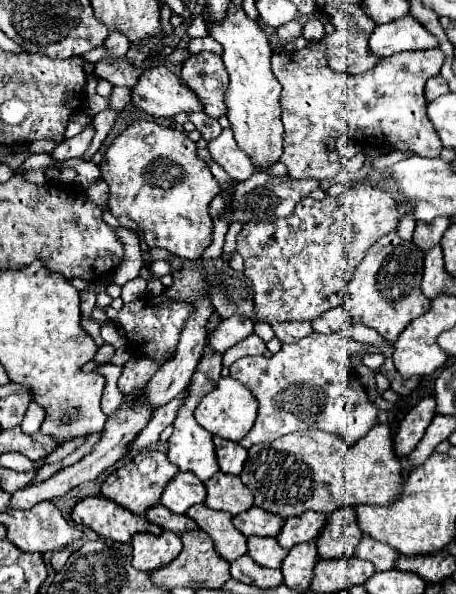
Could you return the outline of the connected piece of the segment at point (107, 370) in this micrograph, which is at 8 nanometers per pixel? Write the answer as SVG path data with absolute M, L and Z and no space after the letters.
M102 364L96 368L98 374L106 376L106 387L101 399L101 409L107 415L112 415L121 405L124 395L117 386L118 376L122 374L122 366Z

